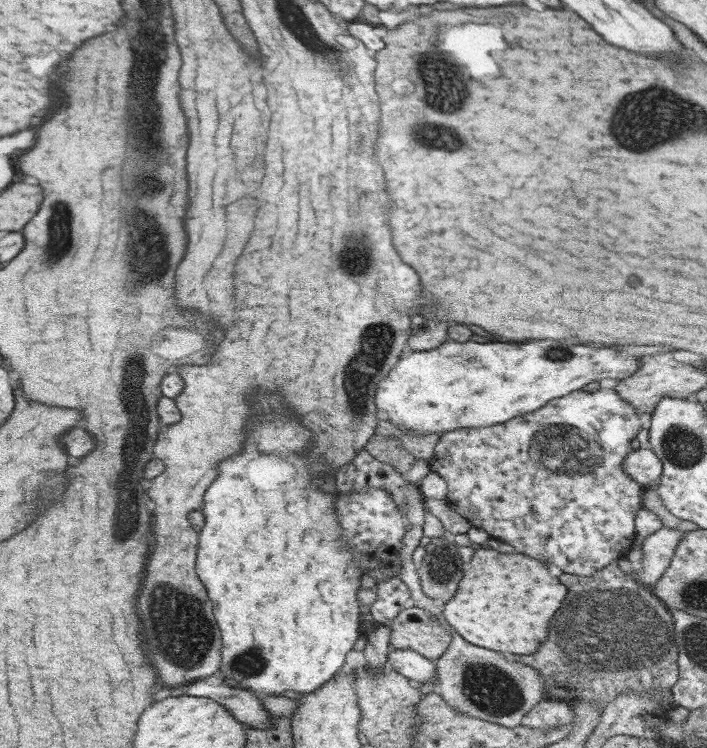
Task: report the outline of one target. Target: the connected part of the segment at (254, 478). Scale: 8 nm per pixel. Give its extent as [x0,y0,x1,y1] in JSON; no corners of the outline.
[198,394,361,697]

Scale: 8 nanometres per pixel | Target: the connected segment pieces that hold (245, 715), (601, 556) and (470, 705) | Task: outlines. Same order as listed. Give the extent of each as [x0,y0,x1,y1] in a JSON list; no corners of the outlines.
[[182,680,271,730],[428,387,641,576],[434,624,545,728]]

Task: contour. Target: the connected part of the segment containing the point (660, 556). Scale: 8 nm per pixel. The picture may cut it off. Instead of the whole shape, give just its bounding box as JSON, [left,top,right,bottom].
[634,526,683,583]

